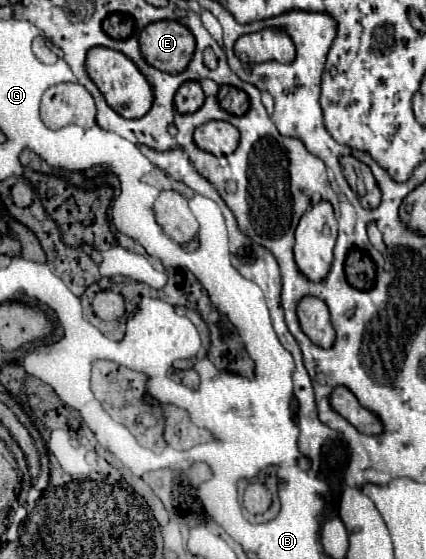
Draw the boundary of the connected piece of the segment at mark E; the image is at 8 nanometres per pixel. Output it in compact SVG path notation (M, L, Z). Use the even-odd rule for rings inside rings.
M155 21L139 33L141 55L165 73L181 73L195 51L195 37L177 21Z

